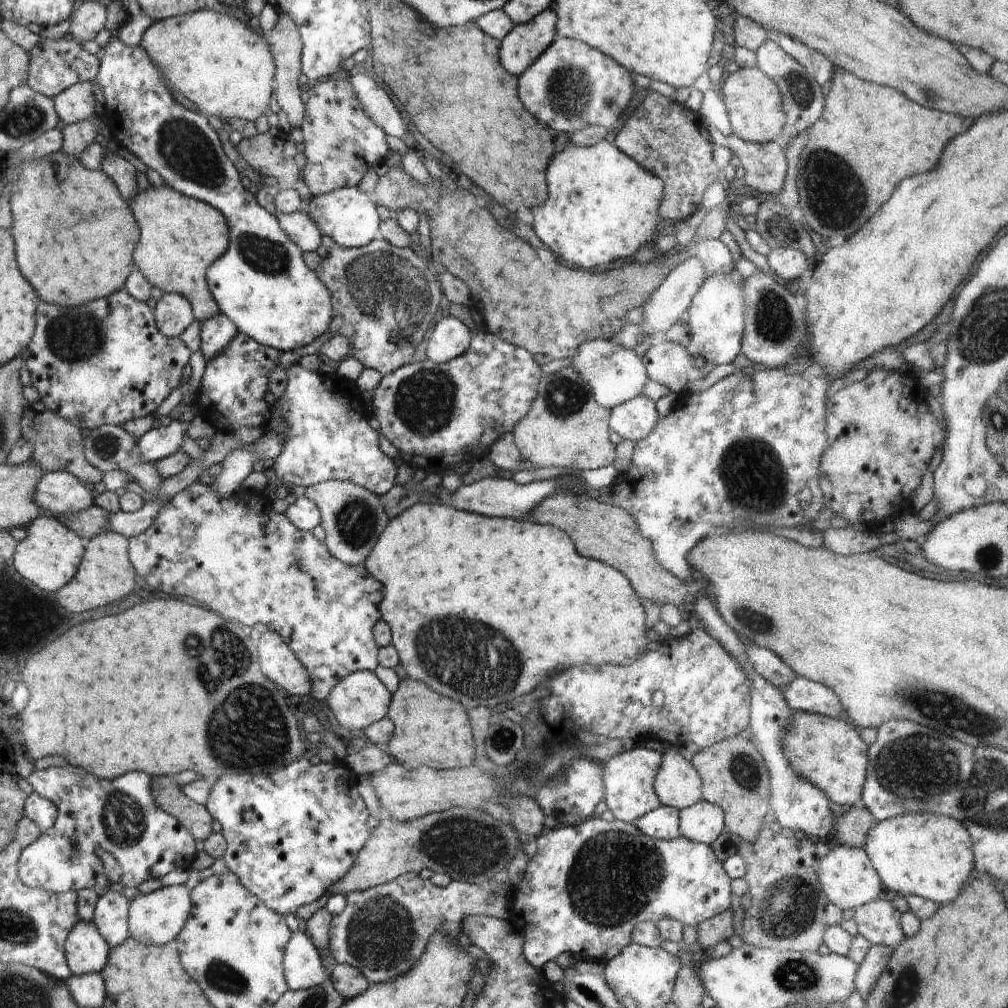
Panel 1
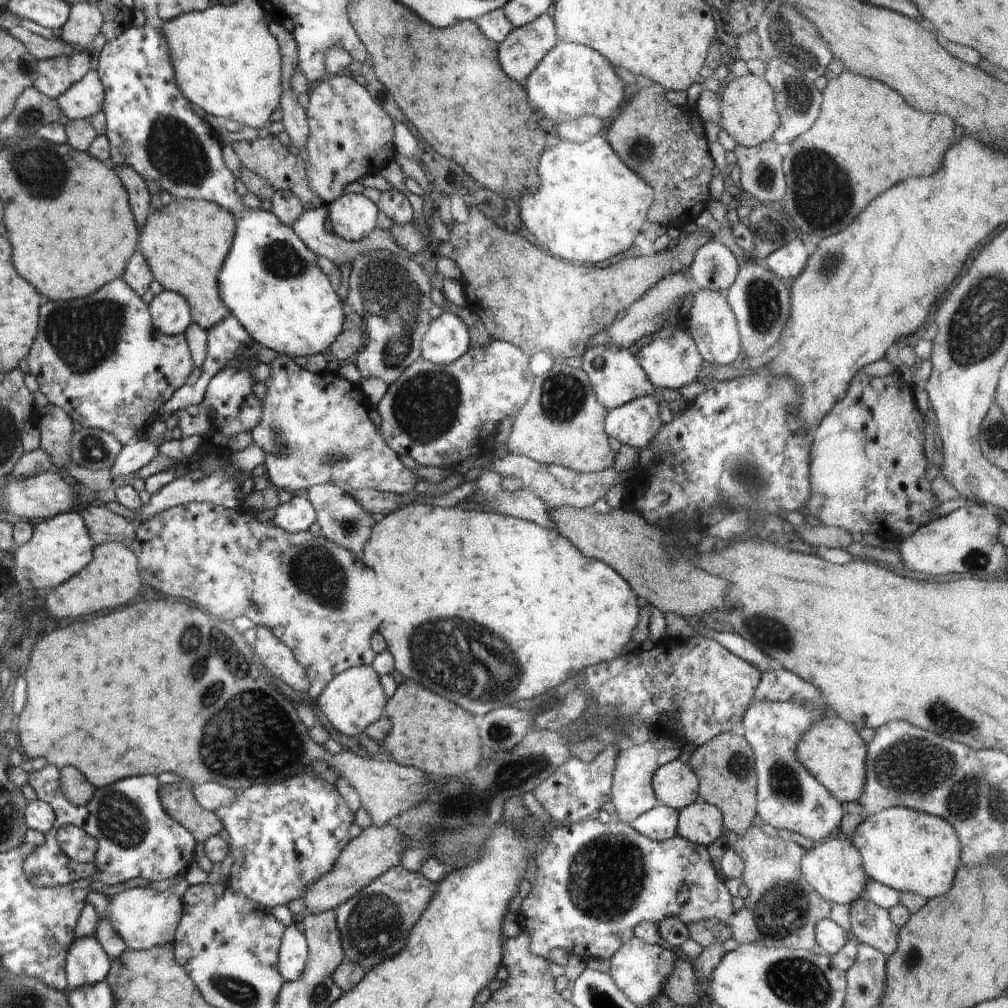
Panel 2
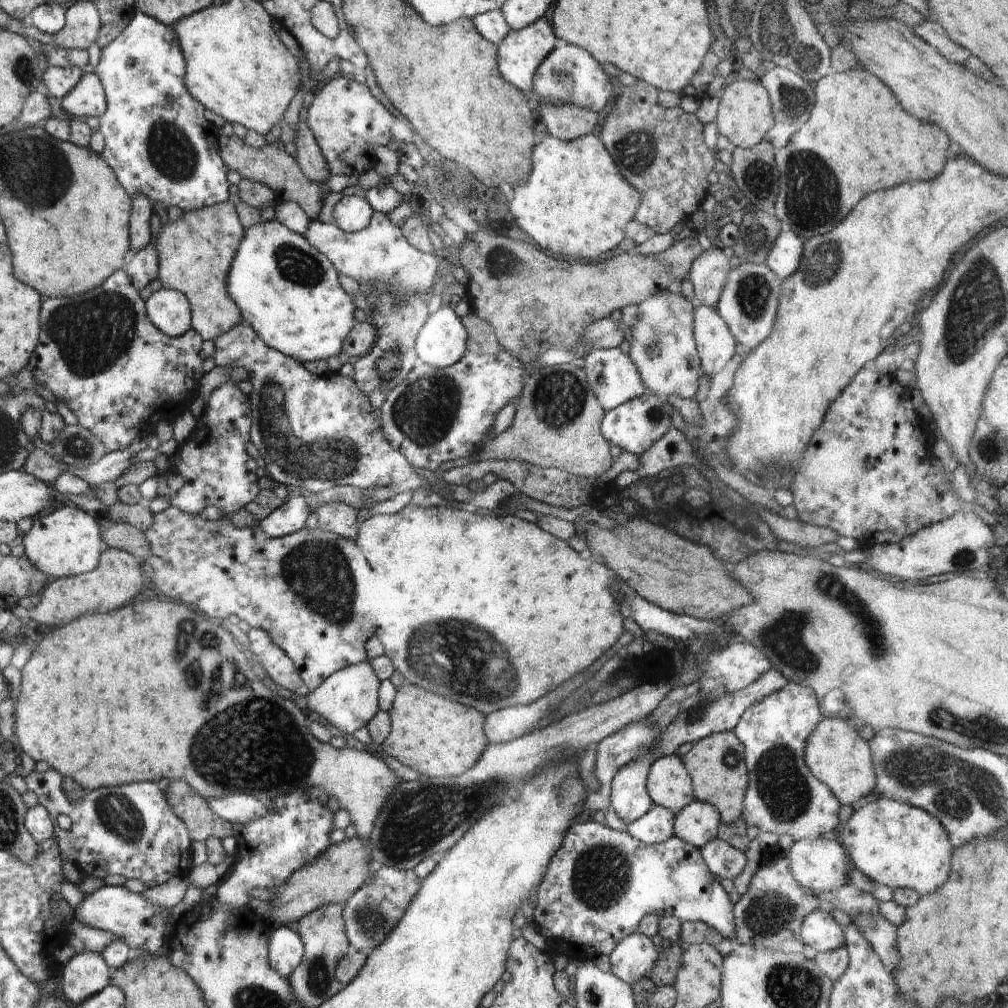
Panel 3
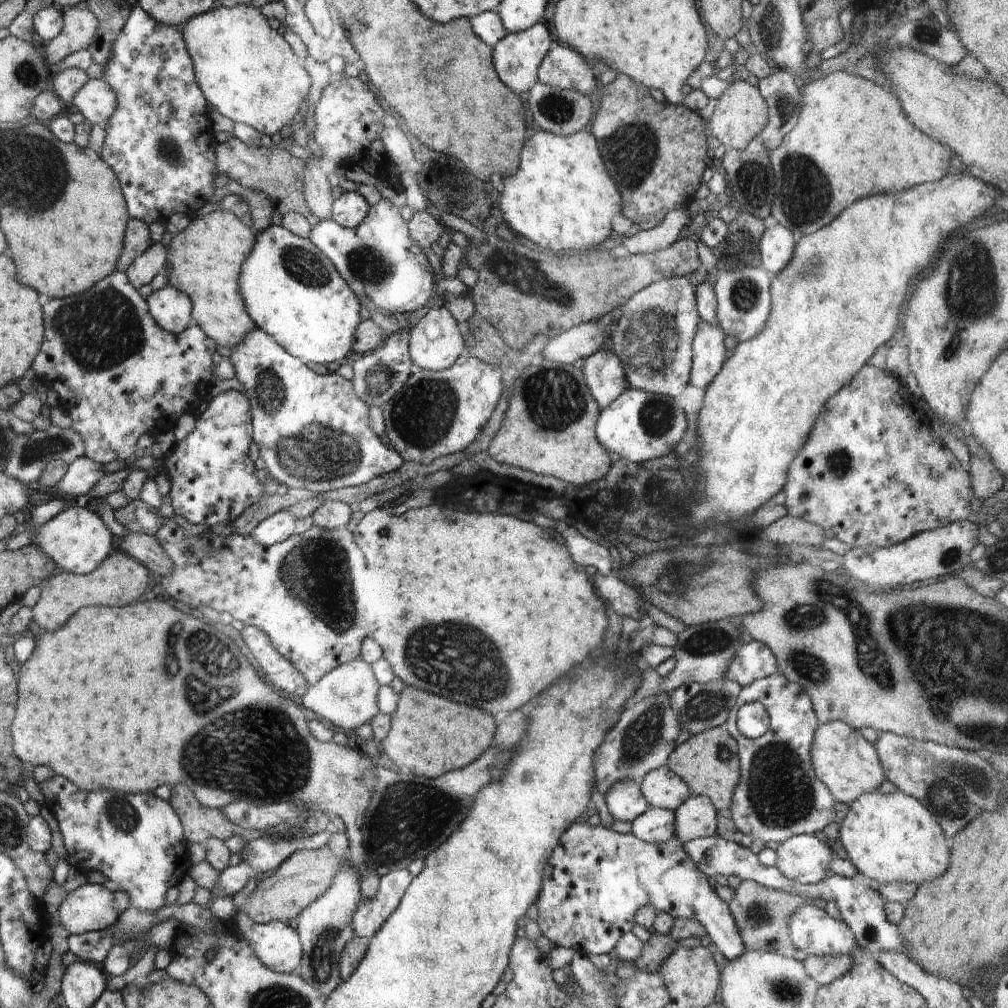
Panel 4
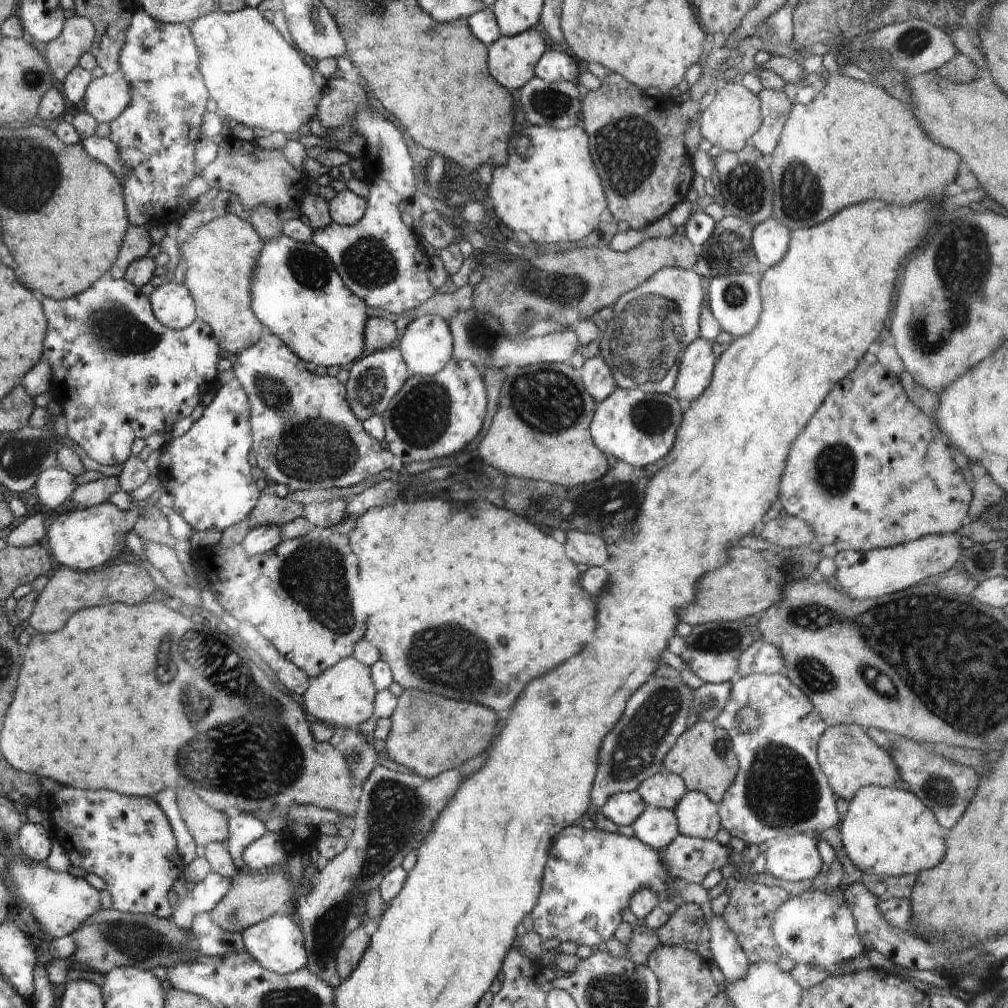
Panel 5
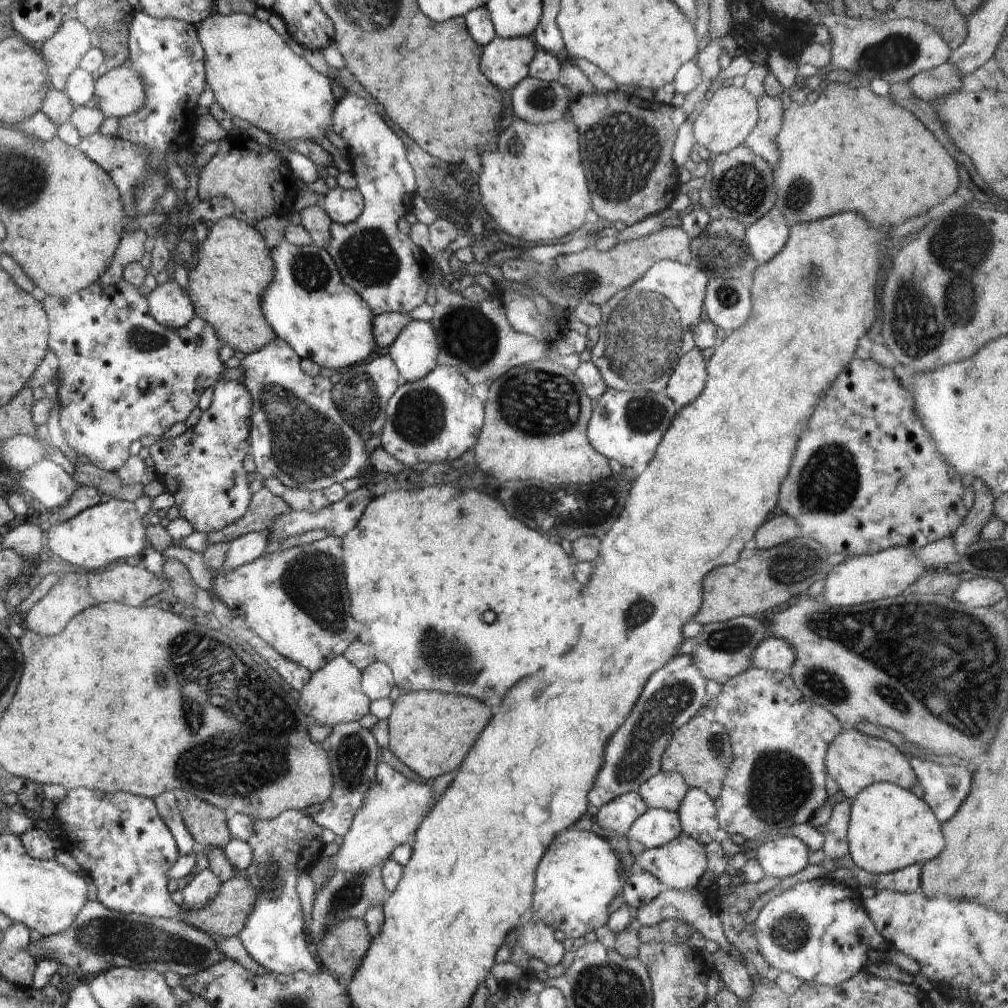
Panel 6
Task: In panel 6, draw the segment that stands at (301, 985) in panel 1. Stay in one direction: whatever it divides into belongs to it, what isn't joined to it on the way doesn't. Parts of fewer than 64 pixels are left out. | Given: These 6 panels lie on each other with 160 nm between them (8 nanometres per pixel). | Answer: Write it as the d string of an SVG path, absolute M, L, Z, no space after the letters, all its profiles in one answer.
M288 809L281 812L276 819L255 822L255 836L252 835L248 844L253 848L254 860L244 871L246 878L257 888L259 900L255 910L246 922L238 938L248 954L266 971L289 975L298 971L313 973L322 970L316 960L306 933L306 922L301 909L301 902L296 890L298 877L310 870L322 857L325 847L322 839L323 828L314 822L303 811Z

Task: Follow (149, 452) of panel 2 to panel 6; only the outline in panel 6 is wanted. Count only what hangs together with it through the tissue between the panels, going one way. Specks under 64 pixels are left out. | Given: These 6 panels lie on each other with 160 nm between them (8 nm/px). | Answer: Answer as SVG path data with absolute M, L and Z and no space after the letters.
M48 458L34 463L12 483L11 490L32 496L38 507L48 512L54 511L56 507L63 508L77 487L74 479Z

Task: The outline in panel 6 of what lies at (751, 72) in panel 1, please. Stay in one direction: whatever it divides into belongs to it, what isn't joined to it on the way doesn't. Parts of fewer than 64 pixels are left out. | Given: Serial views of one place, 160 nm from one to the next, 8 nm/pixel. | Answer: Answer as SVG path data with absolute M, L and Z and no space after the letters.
M723 86L715 93L709 93L707 103L693 123L693 133L696 142L707 148L712 156L726 154L738 145L745 144L758 119L757 98L752 93L744 87Z

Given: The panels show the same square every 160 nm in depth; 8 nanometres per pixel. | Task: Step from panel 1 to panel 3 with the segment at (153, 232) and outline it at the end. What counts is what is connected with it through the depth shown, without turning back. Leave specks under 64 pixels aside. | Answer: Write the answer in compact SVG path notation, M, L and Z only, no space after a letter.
M221 199L218 204L209 207L184 211L176 221L169 220L162 225L152 240L158 253L158 280L165 289L174 289L186 296L191 306L191 328L201 333L206 341L216 340L218 335L241 322L240 311L227 291L227 276L243 234L244 228L238 219L236 207L229 201Z

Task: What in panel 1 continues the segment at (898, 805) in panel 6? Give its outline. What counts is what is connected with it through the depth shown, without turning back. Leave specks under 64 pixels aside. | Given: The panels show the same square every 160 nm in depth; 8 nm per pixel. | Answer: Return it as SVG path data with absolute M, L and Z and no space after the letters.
M908 813L874 822L863 849L887 895L916 895L944 905L952 902L975 875L969 832L955 818L940 813Z

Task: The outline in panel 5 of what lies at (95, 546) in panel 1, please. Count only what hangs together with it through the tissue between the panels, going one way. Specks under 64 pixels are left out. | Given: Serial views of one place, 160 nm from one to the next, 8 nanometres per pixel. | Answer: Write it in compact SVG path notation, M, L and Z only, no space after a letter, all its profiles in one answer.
M123 559L115 560L106 568L94 571L75 571L70 567L59 565L59 569L49 577L49 581L37 596L32 614L29 616L29 625L40 631L58 632L64 624L72 618L76 610L88 606L104 606L110 602L124 602L124 604L140 604L154 592L154 582L150 574L132 562Z

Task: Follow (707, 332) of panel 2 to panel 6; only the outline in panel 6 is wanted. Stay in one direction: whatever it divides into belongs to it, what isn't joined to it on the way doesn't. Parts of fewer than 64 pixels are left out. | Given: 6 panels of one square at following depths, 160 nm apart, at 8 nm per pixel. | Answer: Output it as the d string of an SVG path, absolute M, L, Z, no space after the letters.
M694 347L676 363L669 376L664 393L668 395L678 410L692 404L701 395L707 379L707 362L700 349Z

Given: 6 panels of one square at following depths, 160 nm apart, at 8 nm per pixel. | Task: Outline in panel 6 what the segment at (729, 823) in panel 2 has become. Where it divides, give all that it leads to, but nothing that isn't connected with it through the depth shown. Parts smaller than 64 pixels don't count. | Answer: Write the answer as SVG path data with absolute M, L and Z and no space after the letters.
M694 716L672 735L662 755L661 770L677 772L682 775L689 788L702 789L714 801L720 794L732 759L730 735L724 726L703 716Z

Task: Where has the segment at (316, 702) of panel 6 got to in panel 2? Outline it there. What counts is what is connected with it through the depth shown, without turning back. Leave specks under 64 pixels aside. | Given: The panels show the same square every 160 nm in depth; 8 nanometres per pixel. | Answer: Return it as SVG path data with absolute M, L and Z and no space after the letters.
M360 665L334 676L317 698L317 706L326 714L326 718L336 730L348 736L358 737L365 732L366 727L384 716L387 700L379 674L372 665Z

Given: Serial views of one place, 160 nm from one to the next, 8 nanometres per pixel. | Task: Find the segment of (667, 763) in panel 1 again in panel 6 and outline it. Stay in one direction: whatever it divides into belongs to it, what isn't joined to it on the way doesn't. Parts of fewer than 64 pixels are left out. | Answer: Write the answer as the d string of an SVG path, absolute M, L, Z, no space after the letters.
M660 771L637 790L649 808L676 812L689 786L677 772Z

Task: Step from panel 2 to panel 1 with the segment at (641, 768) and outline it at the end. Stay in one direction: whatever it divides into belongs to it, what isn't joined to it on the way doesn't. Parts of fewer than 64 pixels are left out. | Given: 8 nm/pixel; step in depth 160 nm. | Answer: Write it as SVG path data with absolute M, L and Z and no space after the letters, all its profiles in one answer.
M644 746L606 758L603 763L604 802L615 819L633 823L647 812L661 805L655 791L655 776L662 762L662 754Z

